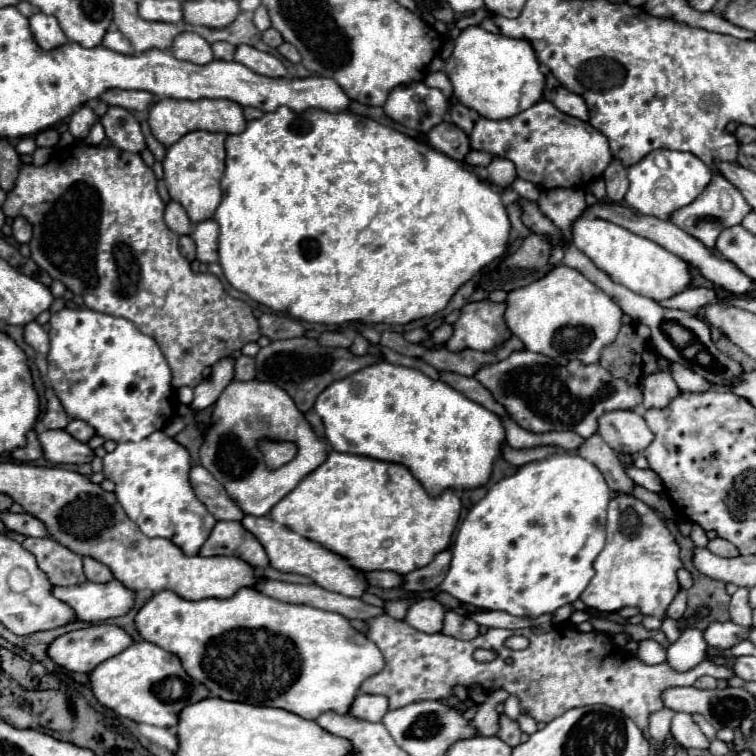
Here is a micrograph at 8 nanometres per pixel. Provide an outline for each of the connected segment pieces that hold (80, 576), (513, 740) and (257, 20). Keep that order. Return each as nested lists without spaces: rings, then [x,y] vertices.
[[[25,538],[23,548],[37,558],[37,566],[55,586],[73,586],[85,582],[81,556],[65,550],[51,538]]]
[[[501,714],[501,730],[499,730],[497,736],[499,736],[505,744],[509,744],[511,748],[515,748],[515,746],[521,744],[521,730],[519,730],[517,722],[509,720],[509,718],[503,716],[503,714]]]
[[[259,6],[257,10],[255,10],[255,16],[253,16],[253,24],[263,32],[263,30],[267,30],[267,28],[271,28],[271,20],[269,20],[269,14],[267,14],[267,10],[265,10],[265,6]]]

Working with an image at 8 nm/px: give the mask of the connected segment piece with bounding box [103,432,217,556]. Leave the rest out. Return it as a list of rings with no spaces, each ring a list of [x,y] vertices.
[[[153,432],[141,442],[117,444],[117,448],[103,458],[103,466],[105,478],[115,482],[117,500],[145,536],[167,538],[189,556],[199,552],[217,520],[193,494],[187,478],[191,456],[181,444],[163,432]]]

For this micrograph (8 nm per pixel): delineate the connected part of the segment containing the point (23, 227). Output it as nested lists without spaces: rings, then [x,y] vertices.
[[[25,218],[13,220],[13,236],[21,244],[27,244],[31,240],[31,226],[29,226],[29,222],[25,222]]]

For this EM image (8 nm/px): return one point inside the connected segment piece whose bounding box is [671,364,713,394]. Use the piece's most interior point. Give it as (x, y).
(687, 381)

